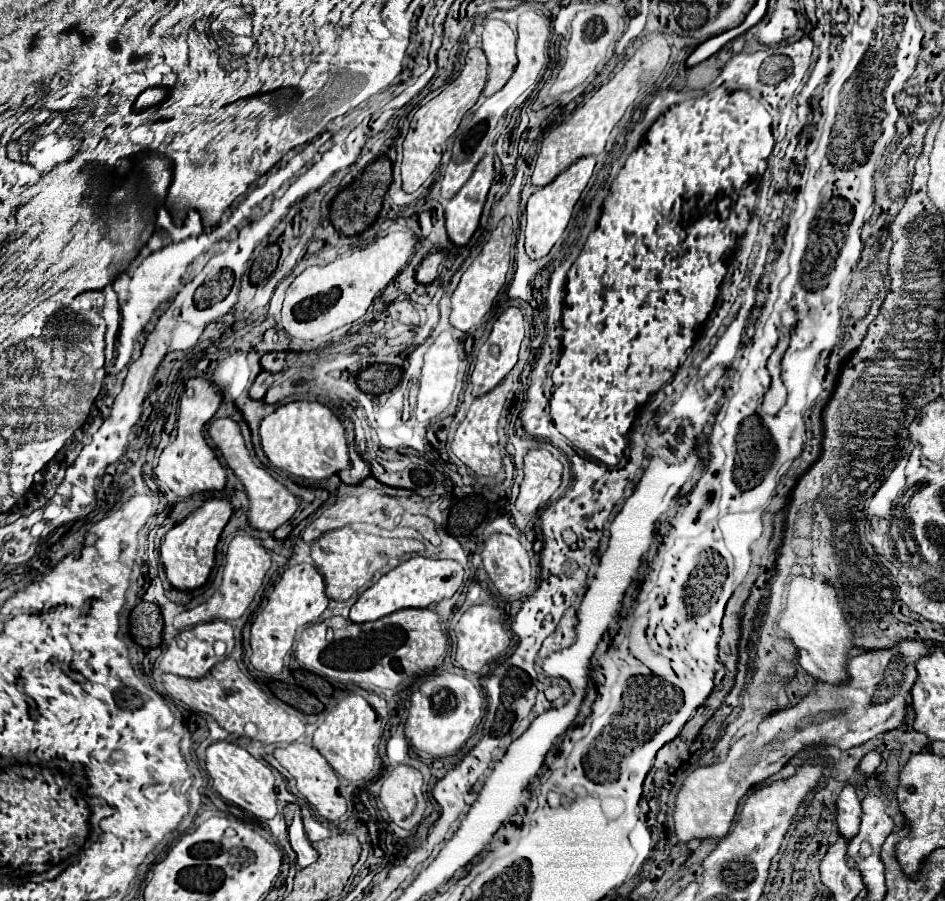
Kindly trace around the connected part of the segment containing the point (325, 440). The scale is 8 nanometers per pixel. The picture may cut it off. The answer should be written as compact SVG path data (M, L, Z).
M289 402L265 416L261 422L261 446L277 468L301 478L323 480L349 466L345 428L339 418L319 402Z

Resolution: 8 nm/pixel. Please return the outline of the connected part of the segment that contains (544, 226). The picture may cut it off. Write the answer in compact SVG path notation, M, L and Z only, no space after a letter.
M587 156L577 160L575 164L571 164L565 172L561 172L549 186L537 188L529 200L527 200L527 226L525 226L525 250L529 254L529 258L543 258L549 254L549 250L553 248L553 244L561 238L563 230L569 224L569 218L573 214L573 206L579 200L581 192L585 190L591 174L595 168L595 158Z

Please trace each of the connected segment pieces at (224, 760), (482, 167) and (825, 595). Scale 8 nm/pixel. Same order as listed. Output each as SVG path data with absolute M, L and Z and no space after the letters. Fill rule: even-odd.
M217 742L207 748L207 772L213 778L213 788L221 798L227 802L233 802L241 806L243 810L253 812L257 818L275 818L279 812L277 800L275 800L275 776L271 768L261 764L257 758L253 758L245 748L231 744L231 742Z
M487 154L477 164L471 180L449 200L445 208L445 220L449 240L455 246L465 246L477 230L493 174L493 156Z
M797 576L789 586L787 608L781 614L779 628L799 650L799 664L821 682L841 684L847 678L847 652L853 648L853 634L843 618L835 588L817 576Z

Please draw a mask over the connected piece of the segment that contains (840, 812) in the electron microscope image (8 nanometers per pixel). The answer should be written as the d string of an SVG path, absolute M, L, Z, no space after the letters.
M845 786L837 798L837 828L845 840L857 836L861 822L861 802L855 786Z

